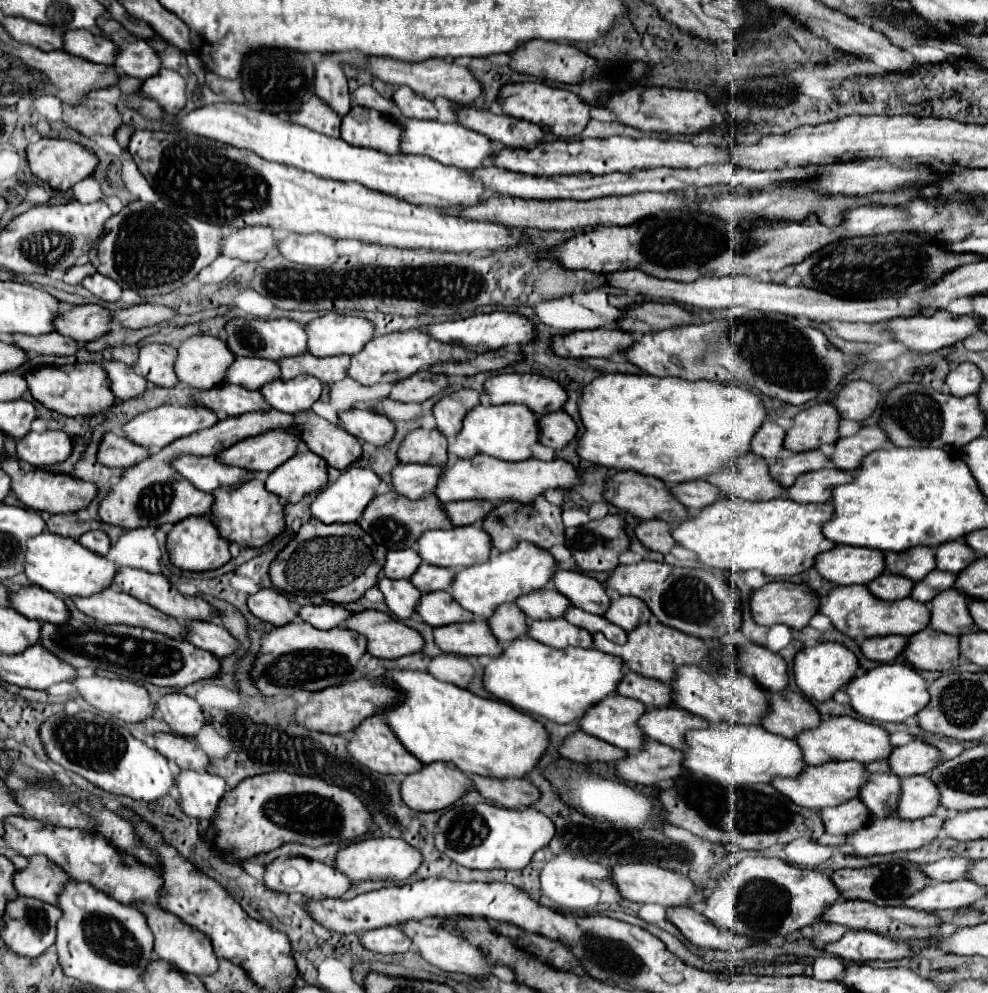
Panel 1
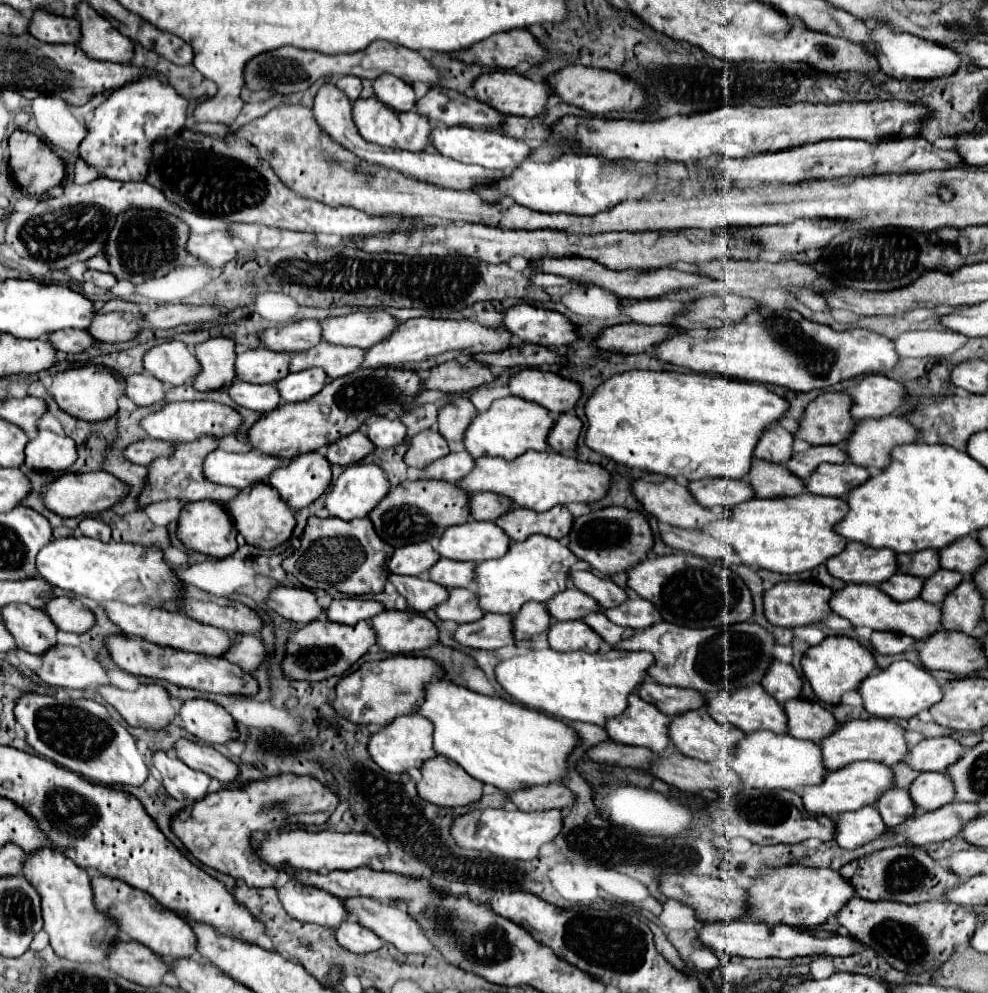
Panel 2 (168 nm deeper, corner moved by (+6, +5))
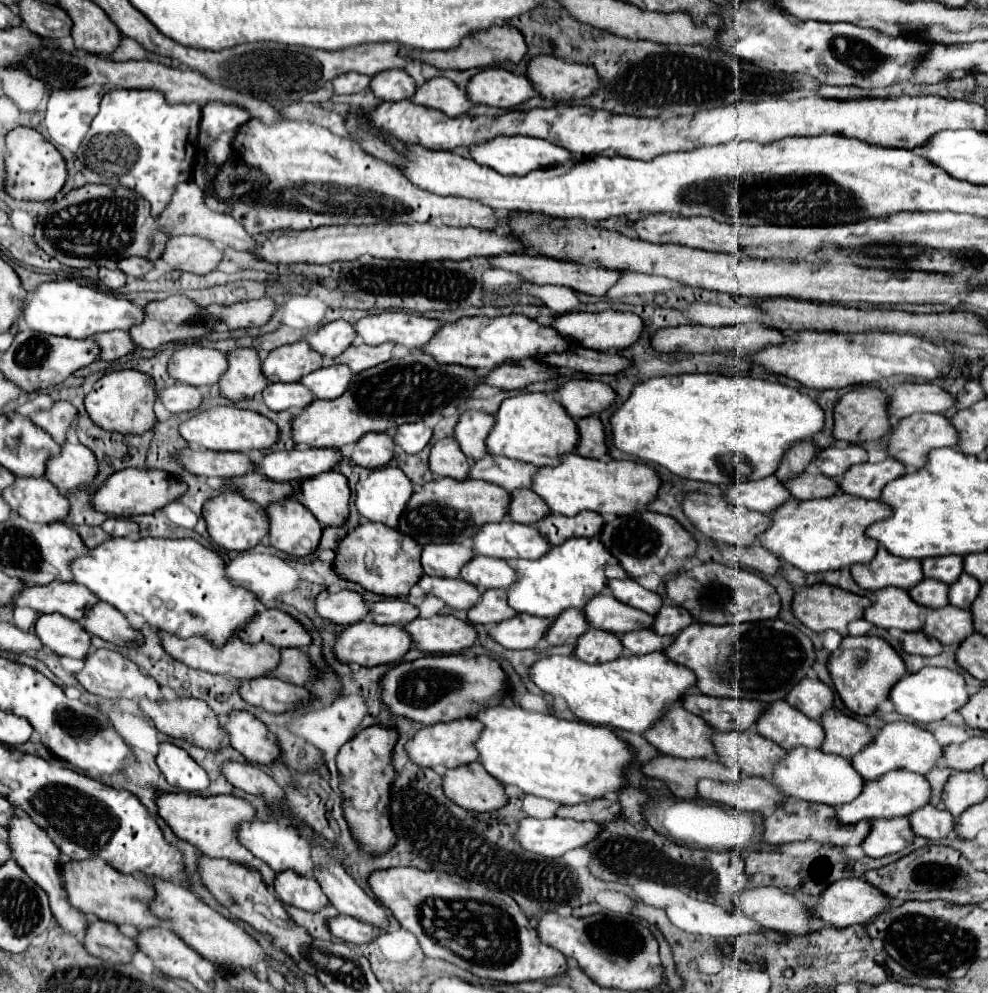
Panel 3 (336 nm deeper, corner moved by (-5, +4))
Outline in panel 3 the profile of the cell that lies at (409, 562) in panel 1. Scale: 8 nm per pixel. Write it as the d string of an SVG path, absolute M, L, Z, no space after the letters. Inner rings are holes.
M427 544L421 554L421 564L429 576L459 578L461 566L473 556L475 552L461 544Z

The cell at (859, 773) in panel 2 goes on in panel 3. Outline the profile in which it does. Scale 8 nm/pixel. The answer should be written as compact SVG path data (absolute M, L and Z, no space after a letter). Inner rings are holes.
M893 770L881 776L879 780L865 782L865 788L859 798L855 798L851 804L837 806L837 818L843 824L857 824L859 820L877 820L877 818L899 818L899 816L911 816L911 812L923 808L929 804L931 798L931 786L925 780L925 776L907 772L907 770Z

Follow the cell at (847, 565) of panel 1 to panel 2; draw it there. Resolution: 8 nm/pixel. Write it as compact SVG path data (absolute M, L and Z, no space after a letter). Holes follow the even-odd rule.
M848 543L842 553L826 561L828 573L844 583L878 585L896 573L896 553L888 549L870 549L862 543Z

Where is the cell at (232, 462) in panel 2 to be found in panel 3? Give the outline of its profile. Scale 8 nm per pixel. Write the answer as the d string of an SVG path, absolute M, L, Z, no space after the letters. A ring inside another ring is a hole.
M295 448L285 452L269 452L255 460L257 468L263 470L271 480L295 482L309 480L321 472L333 470L343 458L341 450L333 448Z

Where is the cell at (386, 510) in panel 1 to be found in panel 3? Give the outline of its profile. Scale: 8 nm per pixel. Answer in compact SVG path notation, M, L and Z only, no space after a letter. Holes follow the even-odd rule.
M437 478L427 482L419 492L415 492L401 514L399 532L411 536L421 546L441 544L441 542L457 542L461 544L467 538L473 538L483 524L501 522L507 516L507 500L511 494L491 482L485 480L453 480L453 478Z

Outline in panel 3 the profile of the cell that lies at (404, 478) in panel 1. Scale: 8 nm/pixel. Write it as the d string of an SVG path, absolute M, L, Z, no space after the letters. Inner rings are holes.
M489 454L483 460L471 464L469 478L487 480L507 488L507 492L513 492L515 488L531 488L531 480L537 470L537 466L527 464L523 460Z

